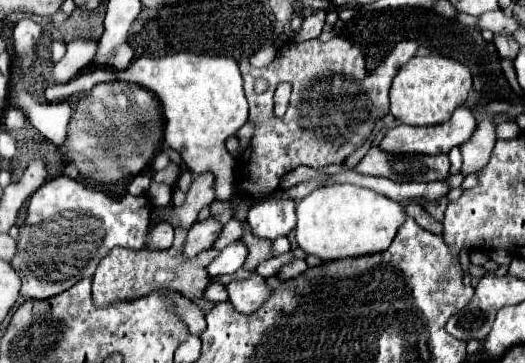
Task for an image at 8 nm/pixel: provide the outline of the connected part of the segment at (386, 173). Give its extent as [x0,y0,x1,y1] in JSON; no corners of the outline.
[355,146,449,182]

